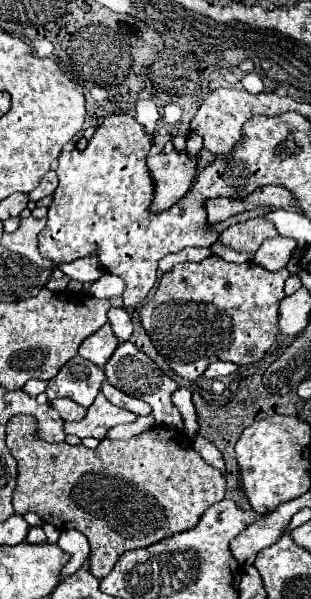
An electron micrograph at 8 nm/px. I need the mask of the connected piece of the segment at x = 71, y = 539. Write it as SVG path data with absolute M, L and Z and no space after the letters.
M76 530L62 532L60 538L58 538L58 544L60 544L60 548L64 552L72 554L70 560L68 560L68 566L64 568L64 578L68 578L82 566L82 562L90 554L90 546L88 546L88 540L80 532L76 532Z

